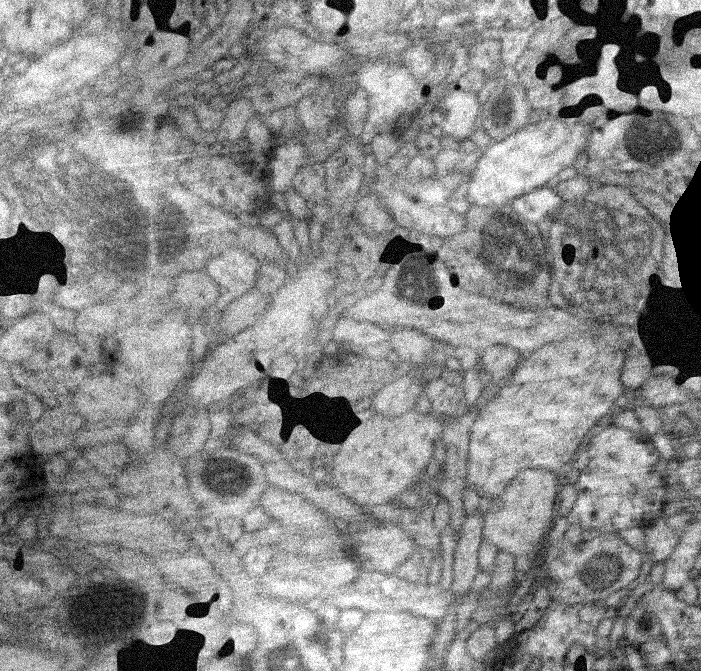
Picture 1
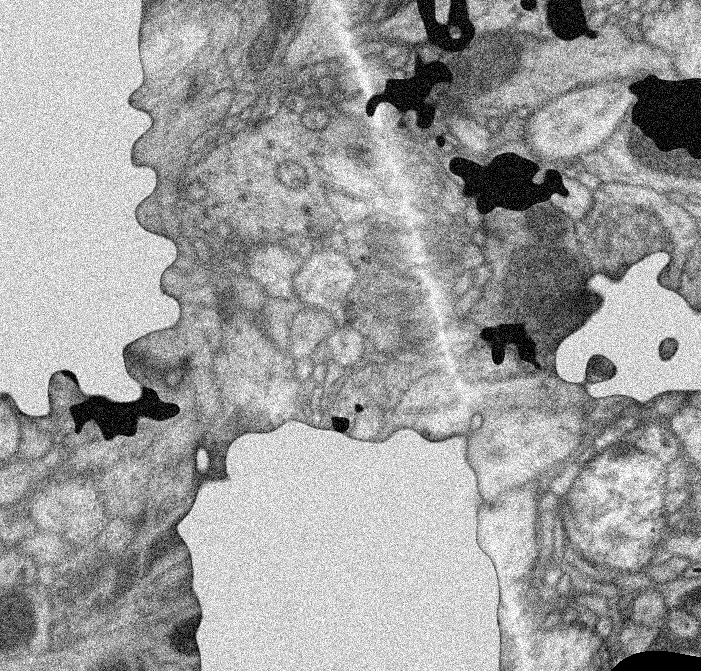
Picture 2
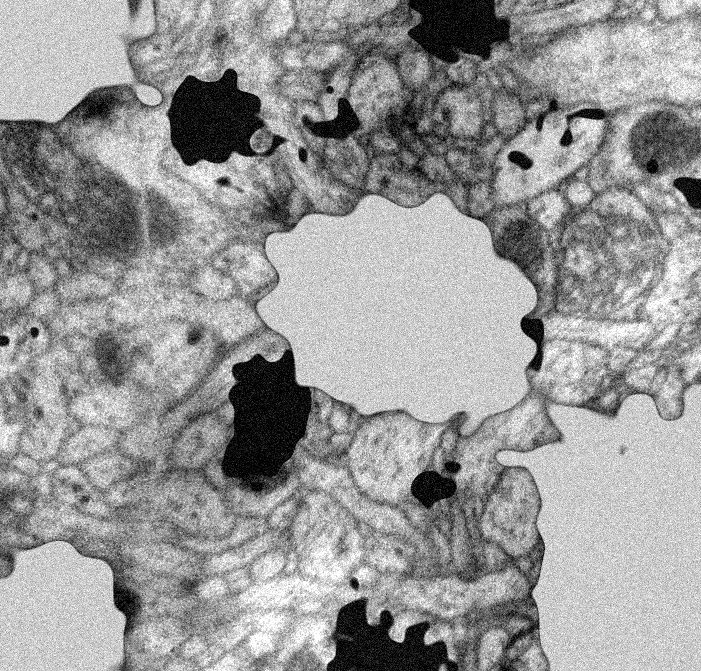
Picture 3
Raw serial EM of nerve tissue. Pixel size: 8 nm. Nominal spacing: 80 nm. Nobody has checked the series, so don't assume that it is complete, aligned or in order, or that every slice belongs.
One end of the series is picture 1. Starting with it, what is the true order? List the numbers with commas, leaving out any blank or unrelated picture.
1, 3, 2

